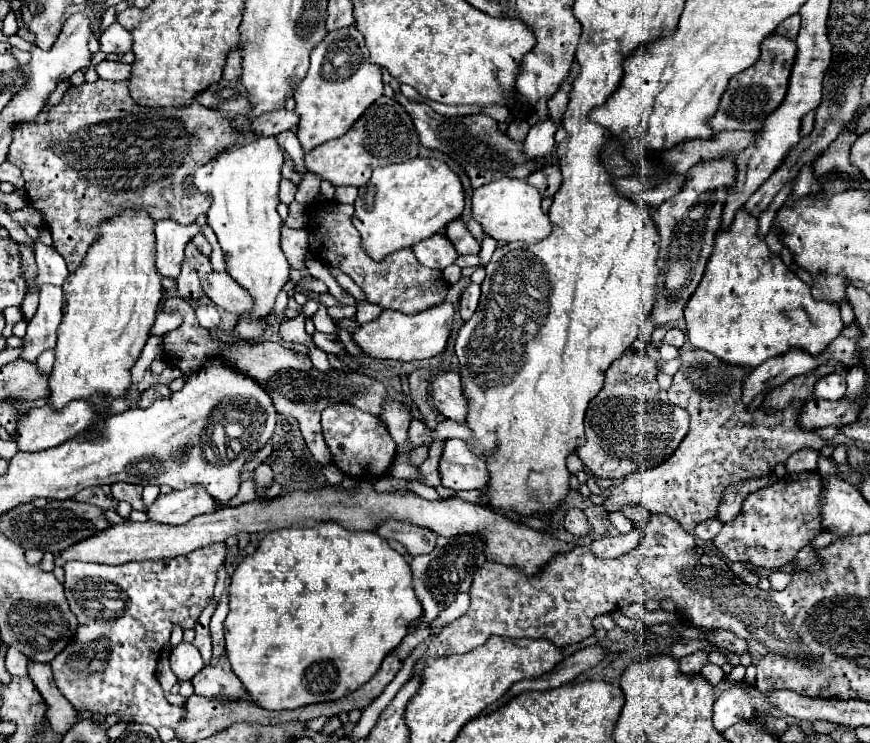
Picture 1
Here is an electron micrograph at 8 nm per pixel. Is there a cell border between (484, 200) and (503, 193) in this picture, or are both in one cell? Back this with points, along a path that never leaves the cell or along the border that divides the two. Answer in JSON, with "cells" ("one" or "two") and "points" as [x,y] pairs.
{"cells":"one","points":[[497,203]]}

